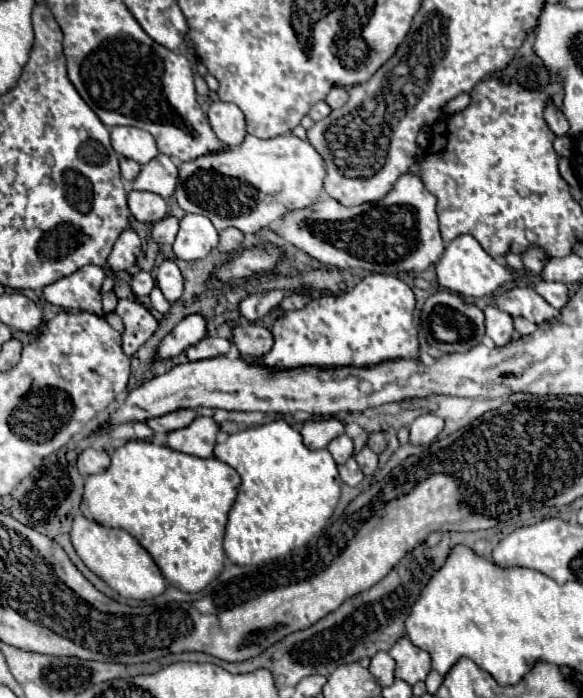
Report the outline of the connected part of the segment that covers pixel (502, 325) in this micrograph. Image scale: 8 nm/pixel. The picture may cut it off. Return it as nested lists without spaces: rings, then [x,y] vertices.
[[[485,306],[485,318],[487,318],[487,336],[497,344],[497,346],[505,346],[511,336],[513,336],[513,318],[499,310],[497,306]]]

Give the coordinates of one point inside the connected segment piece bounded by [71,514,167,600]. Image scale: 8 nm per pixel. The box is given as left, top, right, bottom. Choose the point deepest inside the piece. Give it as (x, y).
(115, 556)

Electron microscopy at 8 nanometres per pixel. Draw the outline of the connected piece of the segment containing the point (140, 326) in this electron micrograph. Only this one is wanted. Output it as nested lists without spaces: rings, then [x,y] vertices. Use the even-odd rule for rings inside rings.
[[[119,300],[115,312],[125,324],[123,332],[123,350],[127,356],[133,356],[157,330],[157,322],[147,308],[133,300]]]

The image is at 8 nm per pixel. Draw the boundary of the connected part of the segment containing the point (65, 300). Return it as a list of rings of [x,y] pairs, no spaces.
[[[87,265],[79,268],[71,276],[65,276],[43,290],[47,302],[61,306],[65,310],[85,310],[97,316],[103,315],[100,292],[106,276],[103,268]]]

